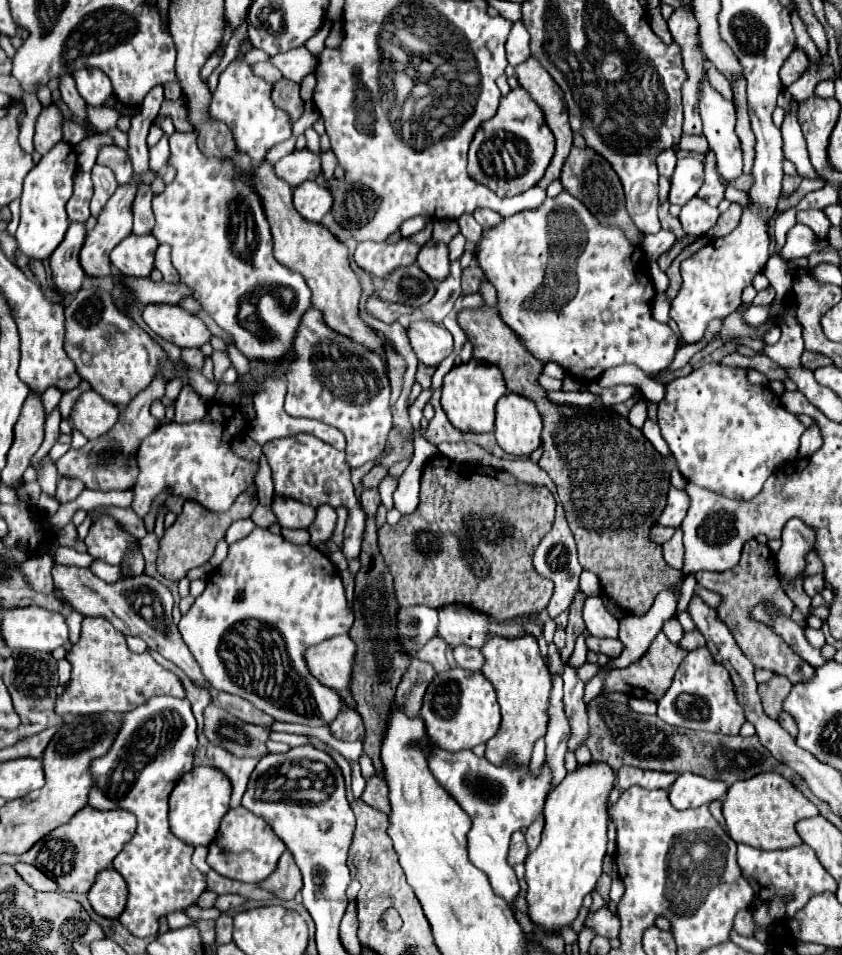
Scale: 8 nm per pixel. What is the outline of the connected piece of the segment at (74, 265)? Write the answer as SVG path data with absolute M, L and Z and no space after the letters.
M72 222L68 234L64 236L64 242L60 244L60 250L56 250L56 254L52 254L50 258L54 290L62 296L76 294L86 278L78 260L80 248L84 244L84 236L86 236L84 224Z

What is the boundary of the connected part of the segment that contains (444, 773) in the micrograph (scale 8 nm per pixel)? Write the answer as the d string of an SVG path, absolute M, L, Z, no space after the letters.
M436 744L428 754L428 766L436 780L440 780L440 784L472 818L472 830L468 834L470 860L490 878L496 894L504 896L504 900L512 906L520 886L514 868L508 864L510 836L512 832L530 826L530 822L536 820L536 814L540 814L550 790L548 766L544 764L542 774L532 778L526 766L512 768L508 762L504 766L494 766L486 758L474 756L472 750L448 752Z

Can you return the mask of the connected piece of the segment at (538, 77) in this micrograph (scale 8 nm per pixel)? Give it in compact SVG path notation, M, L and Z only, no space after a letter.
M530 56L526 62L522 62L520 66L516 66L516 76L518 76L518 82L520 86L524 86L528 90L528 94L540 104L540 108L544 110L544 116L546 116L546 122L550 126L550 130L554 132L556 136L556 152L554 152L554 158L546 170L546 174L542 176L542 180L538 182L540 188L546 190L546 186L552 182L552 180L558 180L560 178L560 172L562 172L562 164L572 148L572 130L570 130L570 122L568 122L568 108L566 108L566 102L564 102L564 96L562 96L562 90L560 86L552 80L552 76L542 68L542 64Z

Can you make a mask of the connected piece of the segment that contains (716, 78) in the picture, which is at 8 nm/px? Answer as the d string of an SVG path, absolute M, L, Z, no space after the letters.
M712 66L708 68L708 82L714 90L718 90L726 100L732 100L732 88L730 88L730 82L718 72L718 70L712 70Z

